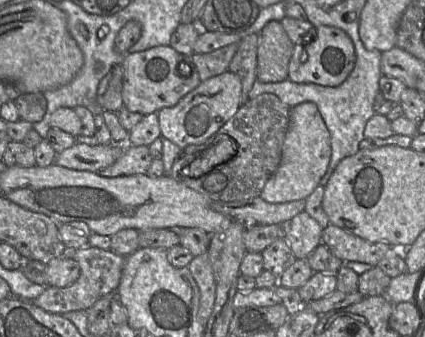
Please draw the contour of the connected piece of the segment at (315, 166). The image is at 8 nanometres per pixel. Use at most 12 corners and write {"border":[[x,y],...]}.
{"border":[[317,106],[290,108],[281,162],[259,197],[305,200],[320,185],[330,133]]}

